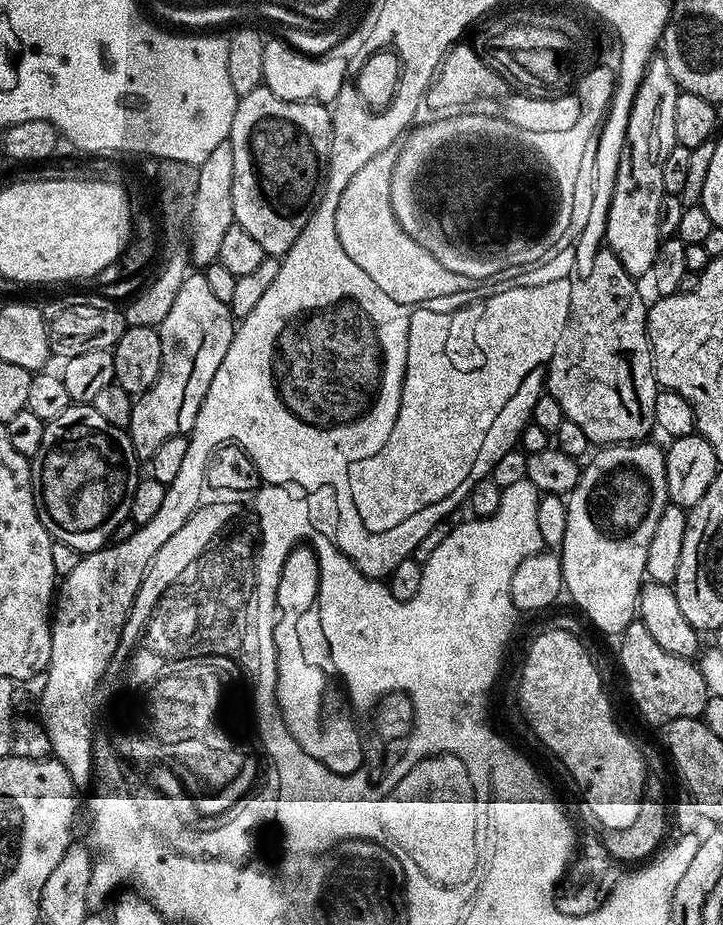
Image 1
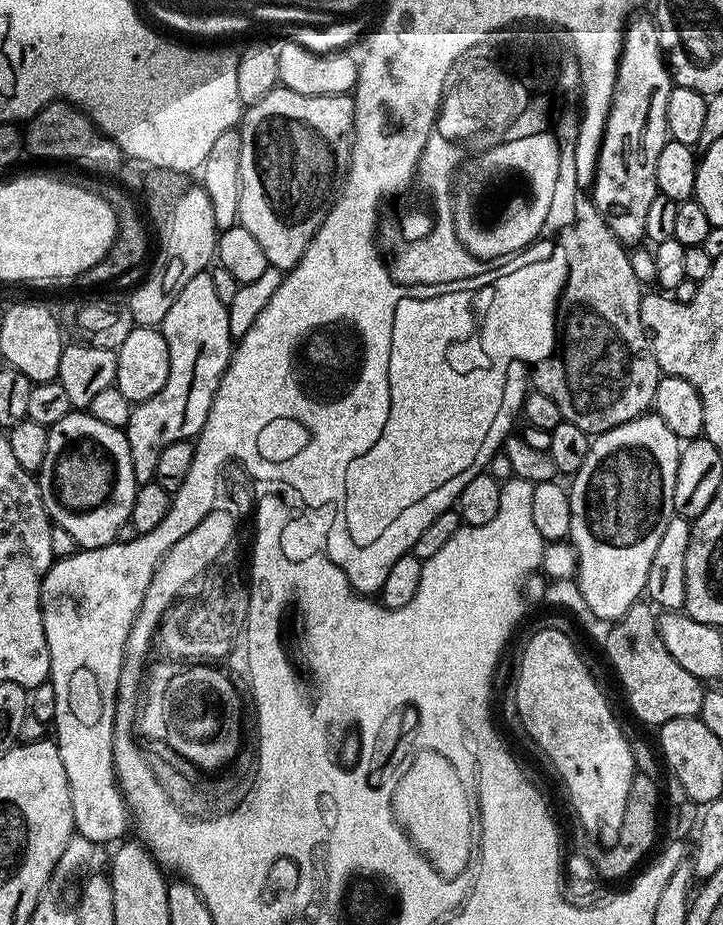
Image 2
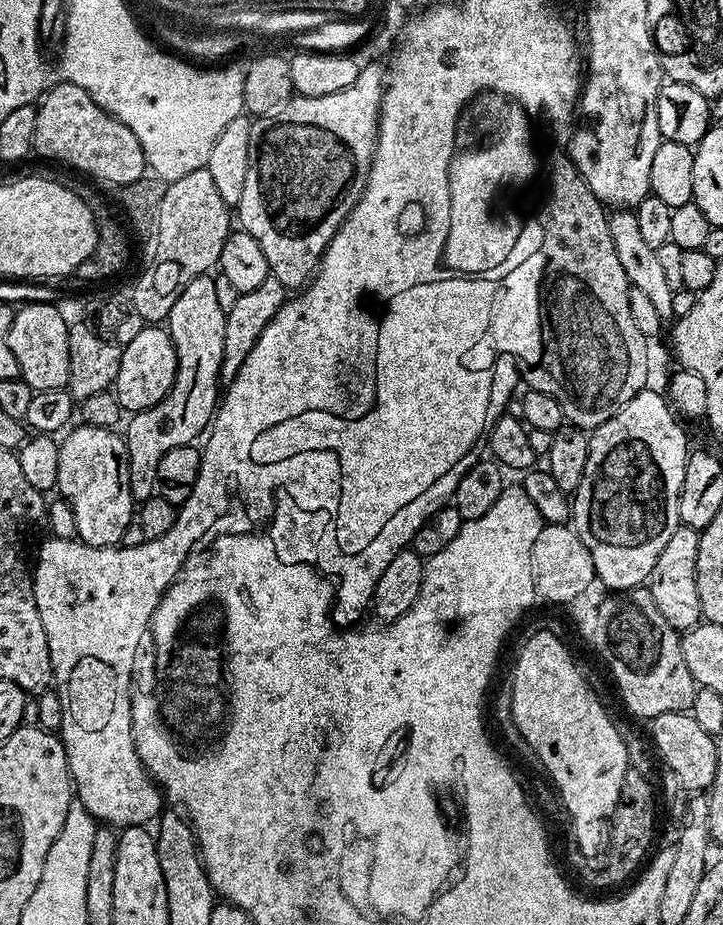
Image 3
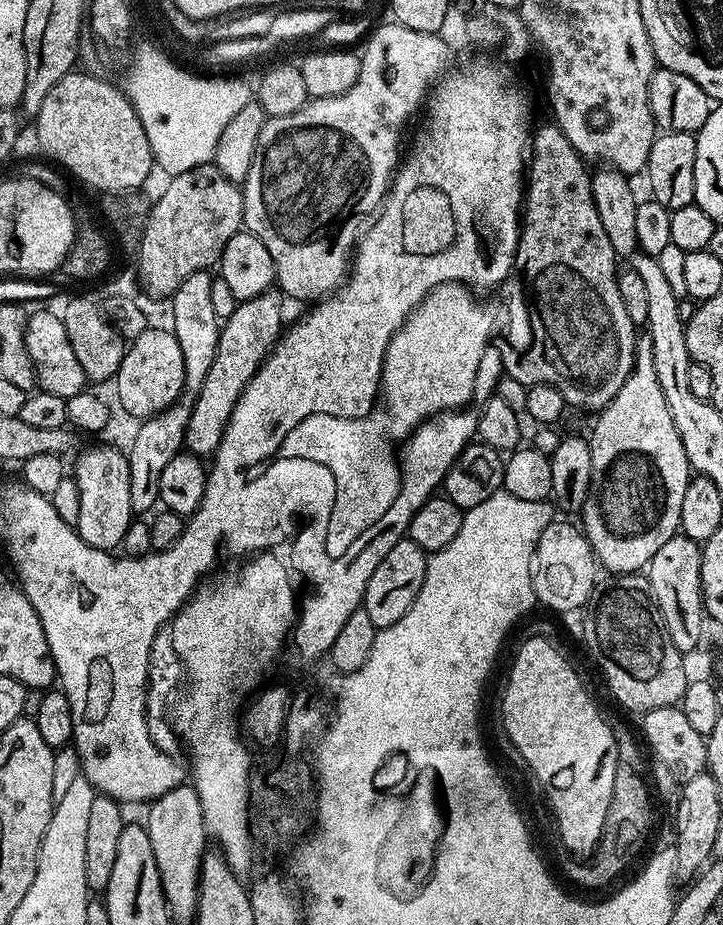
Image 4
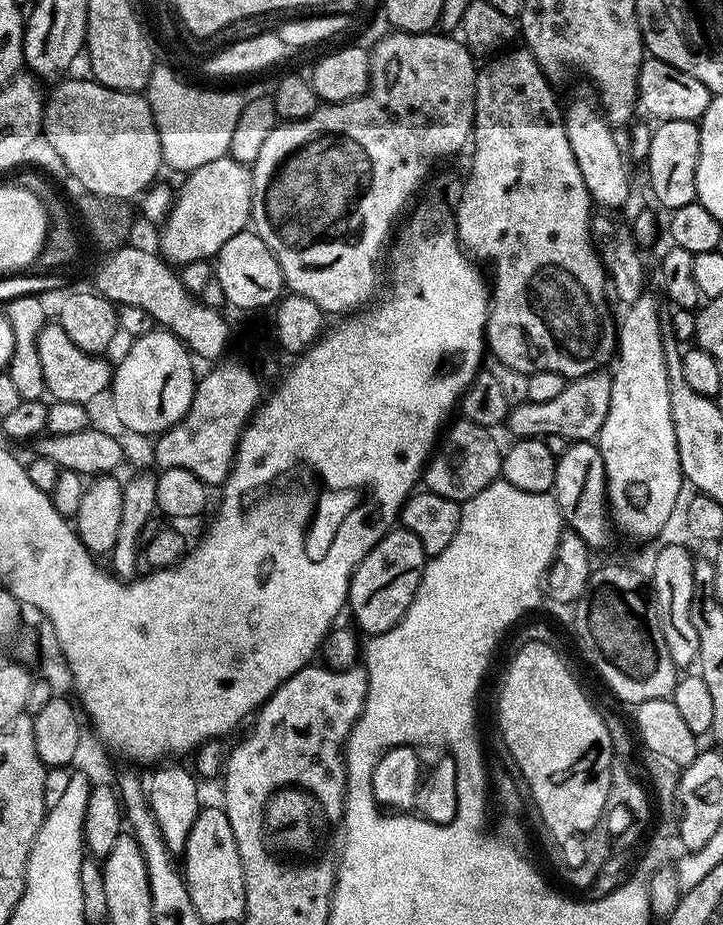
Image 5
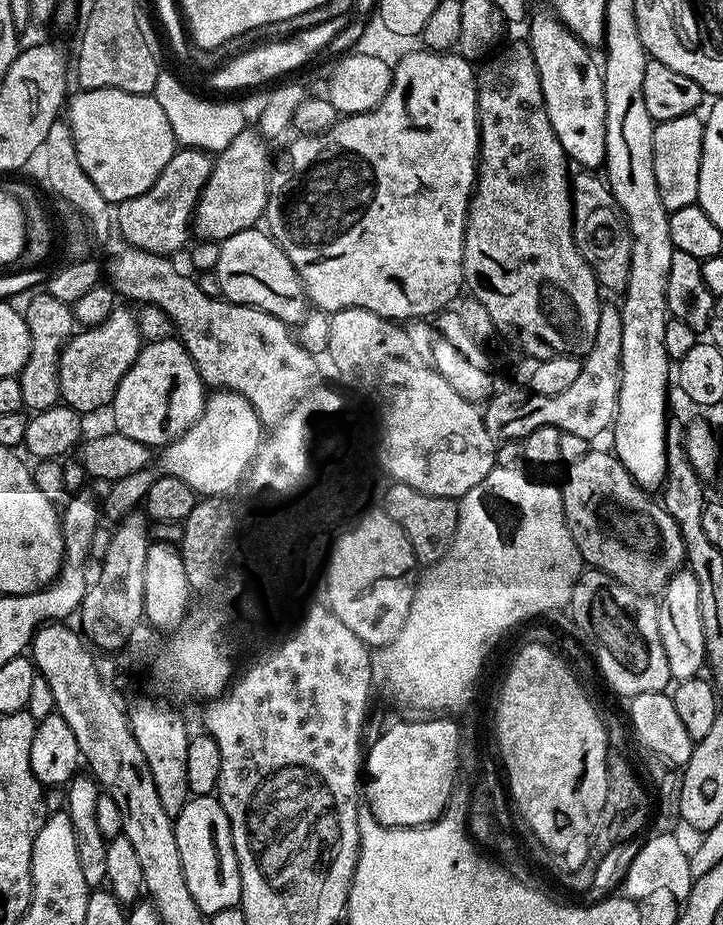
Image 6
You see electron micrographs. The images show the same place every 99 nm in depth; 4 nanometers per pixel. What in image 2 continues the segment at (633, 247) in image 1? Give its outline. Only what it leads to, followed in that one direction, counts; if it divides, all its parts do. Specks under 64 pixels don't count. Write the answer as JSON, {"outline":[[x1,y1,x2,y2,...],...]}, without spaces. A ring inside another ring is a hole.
{"outline":[[636,14,624,29,624,49,616,65,616,84,612,87,612,100,608,116,604,119,604,136,596,156,596,175,590,185,590,199,602,214,606,226,625,246,641,243,648,228,648,215,652,203,658,200,654,169,658,154,668,141,666,102,674,86,672,73,660,46,660,33,651,15]]}

